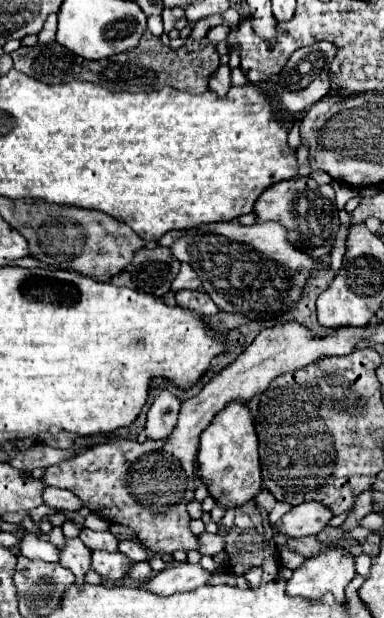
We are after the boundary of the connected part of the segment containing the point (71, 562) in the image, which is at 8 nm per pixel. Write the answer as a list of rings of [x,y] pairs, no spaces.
[[[79,536],[65,538],[65,546],[59,550],[59,562],[75,574],[77,584],[83,584],[83,574],[91,566],[91,550],[81,544]]]

